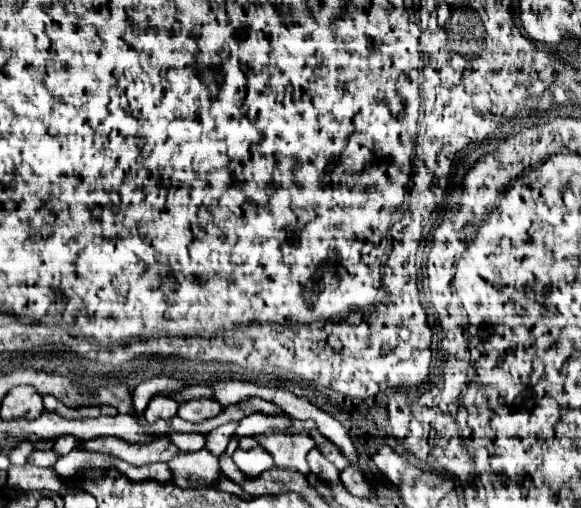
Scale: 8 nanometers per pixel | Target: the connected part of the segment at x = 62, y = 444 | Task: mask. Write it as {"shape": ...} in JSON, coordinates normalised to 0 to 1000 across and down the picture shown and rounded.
{"shape":[[[107,854],[107,858],[96,862],[96,874],[93,874],[90,886],[100,898],[114,898],[120,886],[127,886],[127,878],[131,878],[131,862],[124,854]]]}

